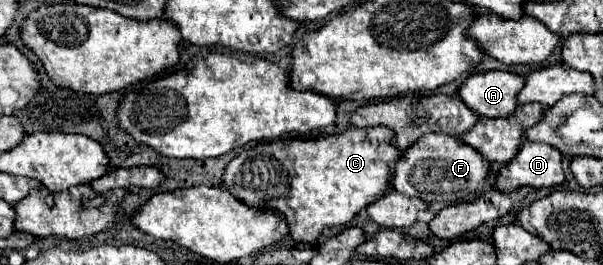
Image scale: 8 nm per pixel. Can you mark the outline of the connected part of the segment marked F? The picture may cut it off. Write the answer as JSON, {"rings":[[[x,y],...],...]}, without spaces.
{"rings":[[[431,132],[421,136],[397,162],[395,178],[391,186],[405,196],[417,196],[425,202],[445,202],[457,204],[473,200],[473,192],[479,196],[485,190],[489,176],[489,160],[483,160],[479,152],[475,152],[469,144],[463,144],[455,136],[447,136],[443,132]]]}

